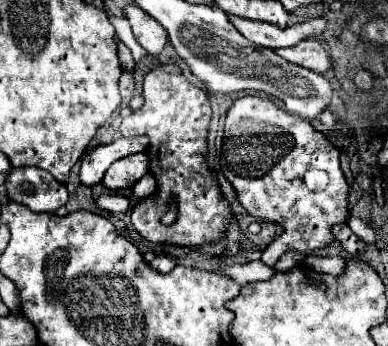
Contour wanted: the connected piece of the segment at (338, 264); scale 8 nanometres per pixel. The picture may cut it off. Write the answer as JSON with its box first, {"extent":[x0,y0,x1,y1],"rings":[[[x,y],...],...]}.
{"extent":[307,257,345,275],"rings":[[[307,257],[307,265],[311,265],[319,273],[329,273],[329,275],[341,275],[345,271],[345,259],[343,257]]]}

